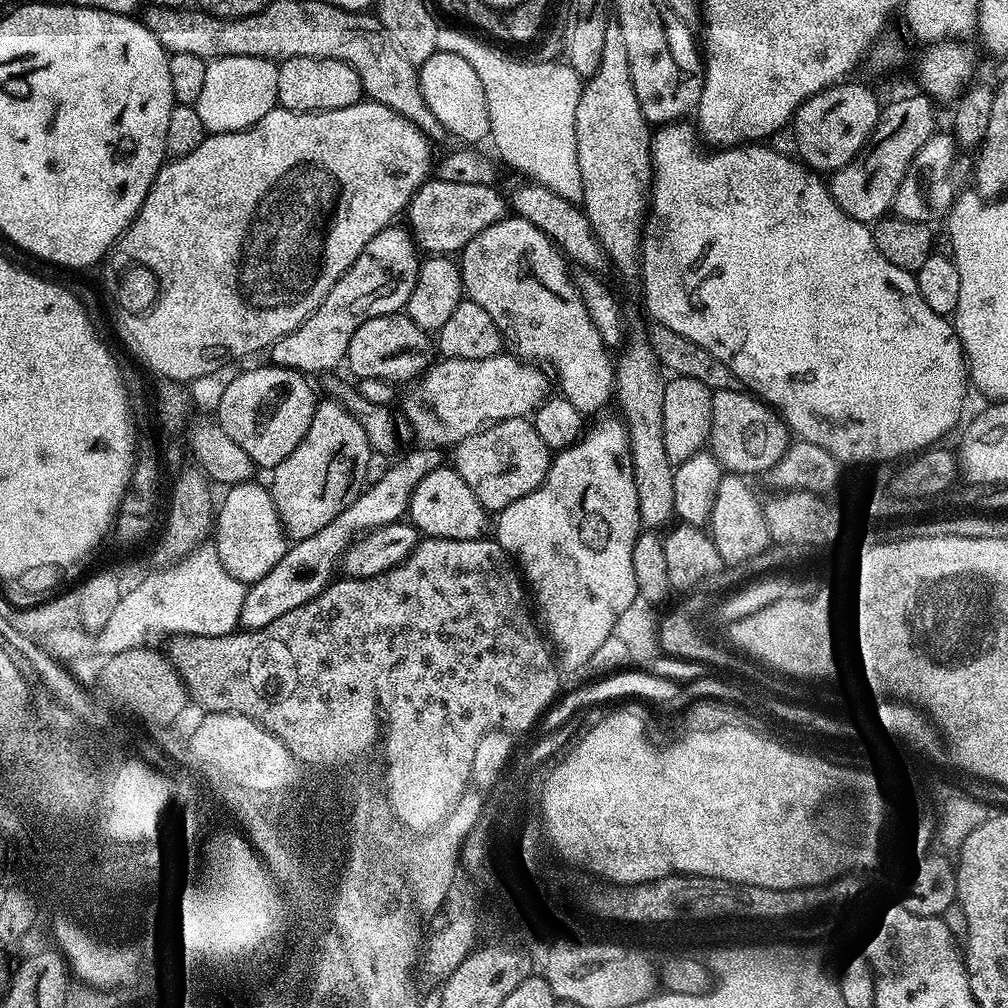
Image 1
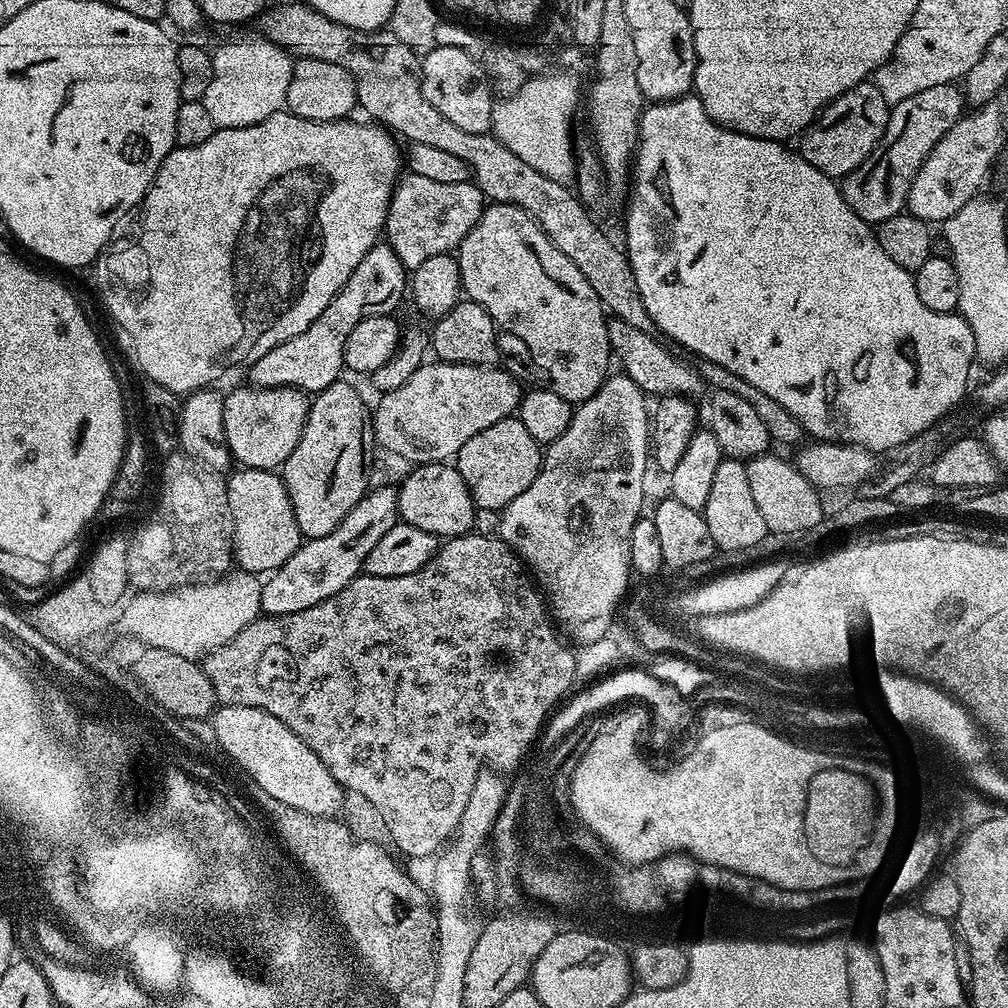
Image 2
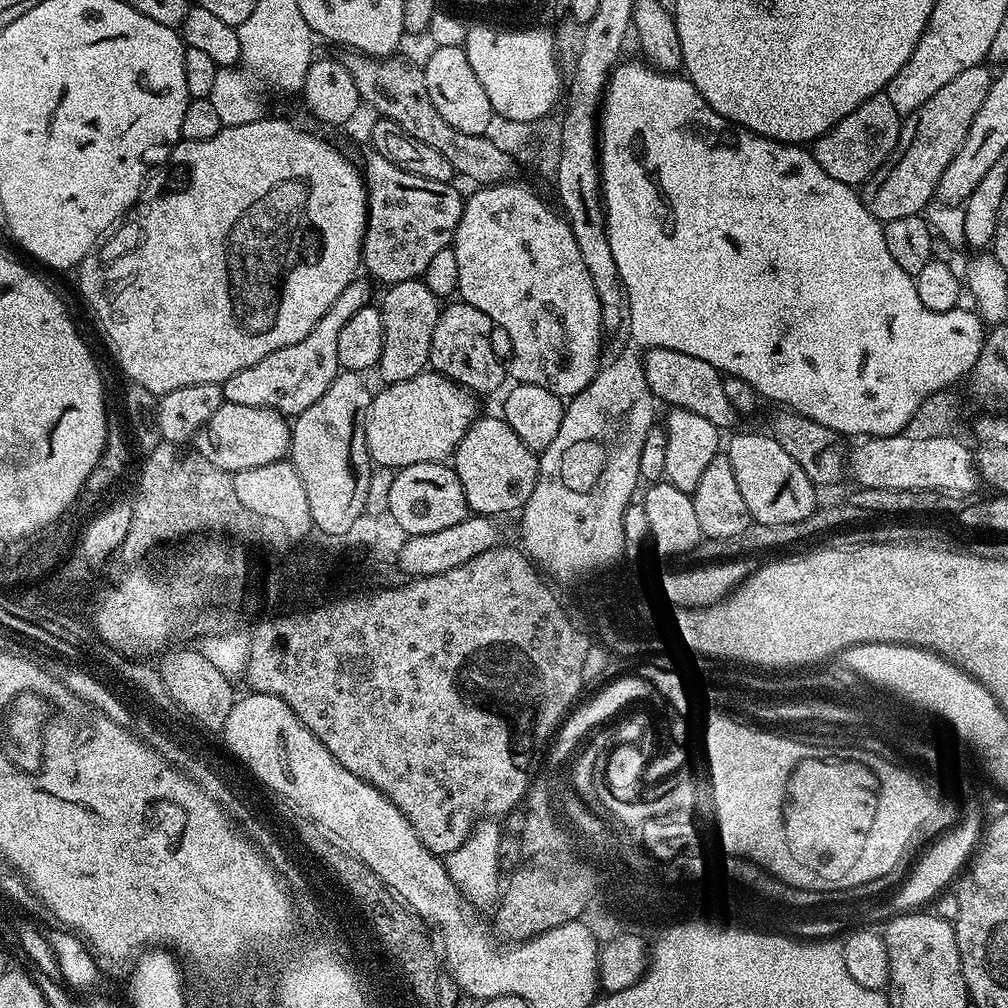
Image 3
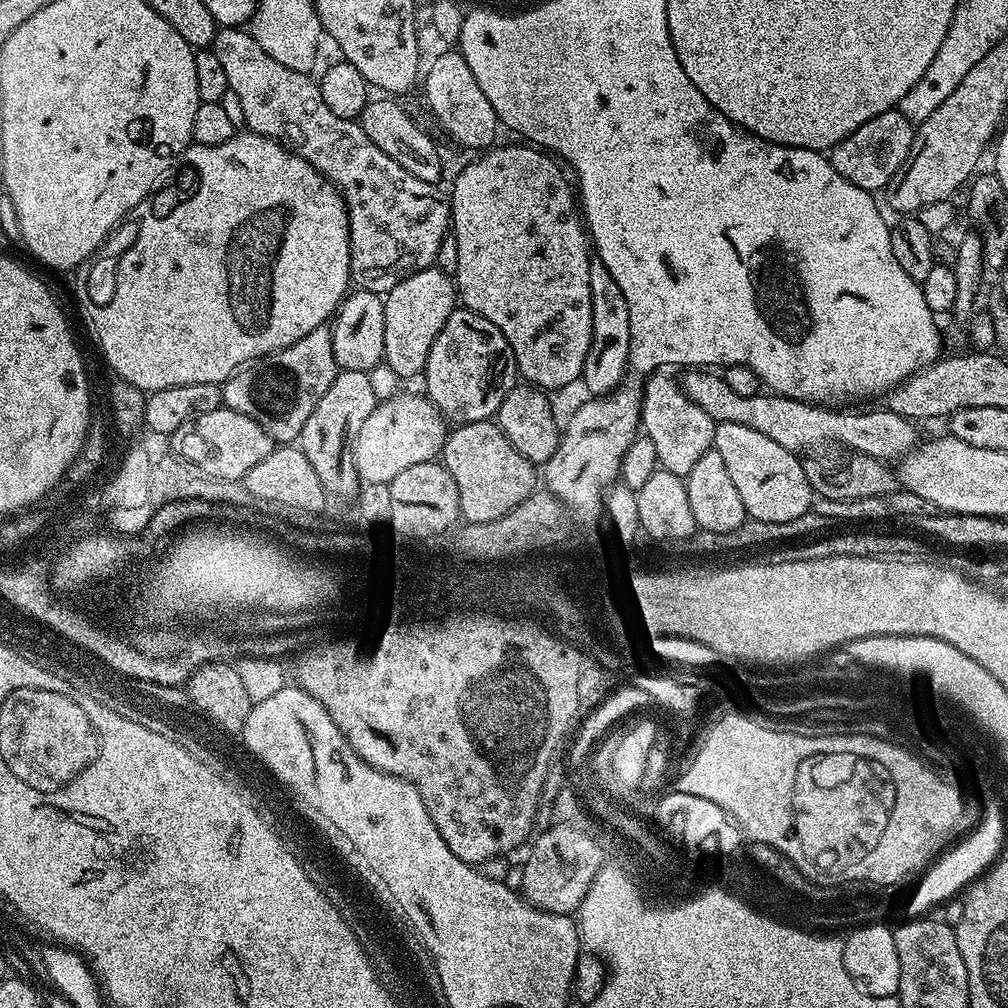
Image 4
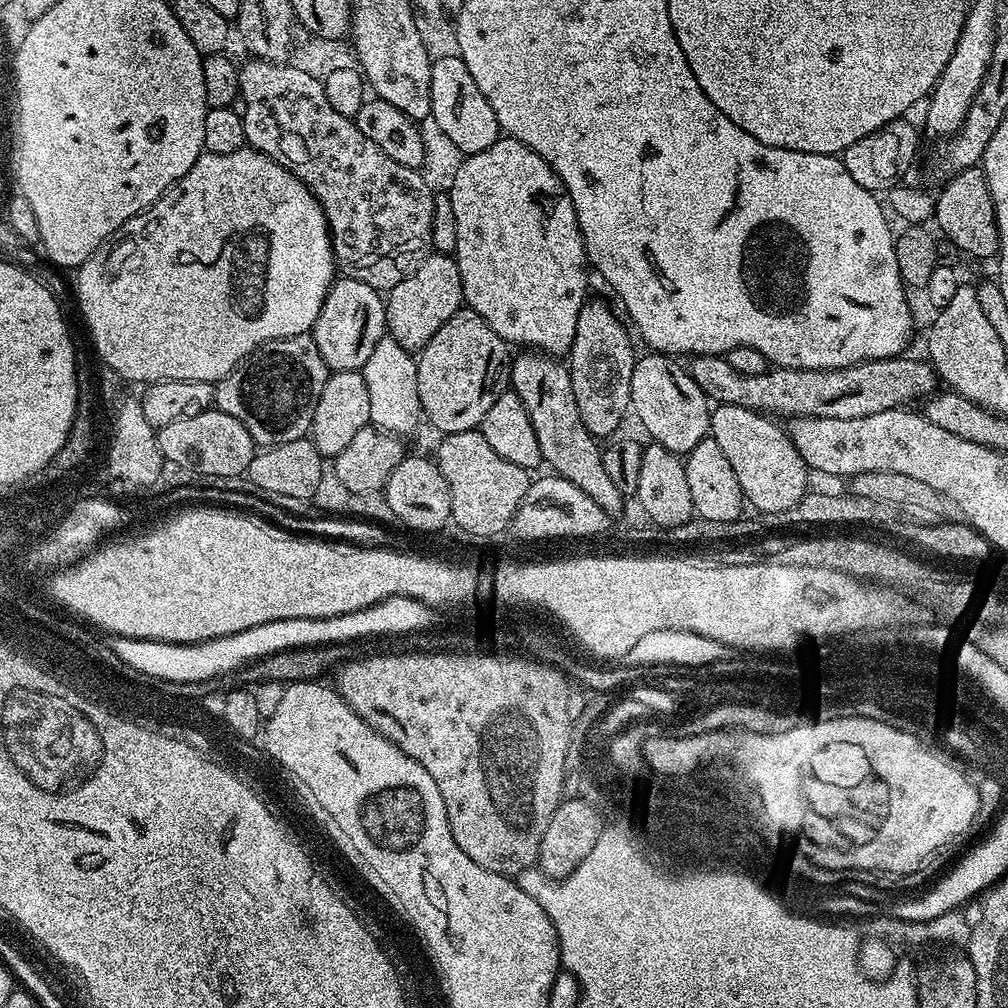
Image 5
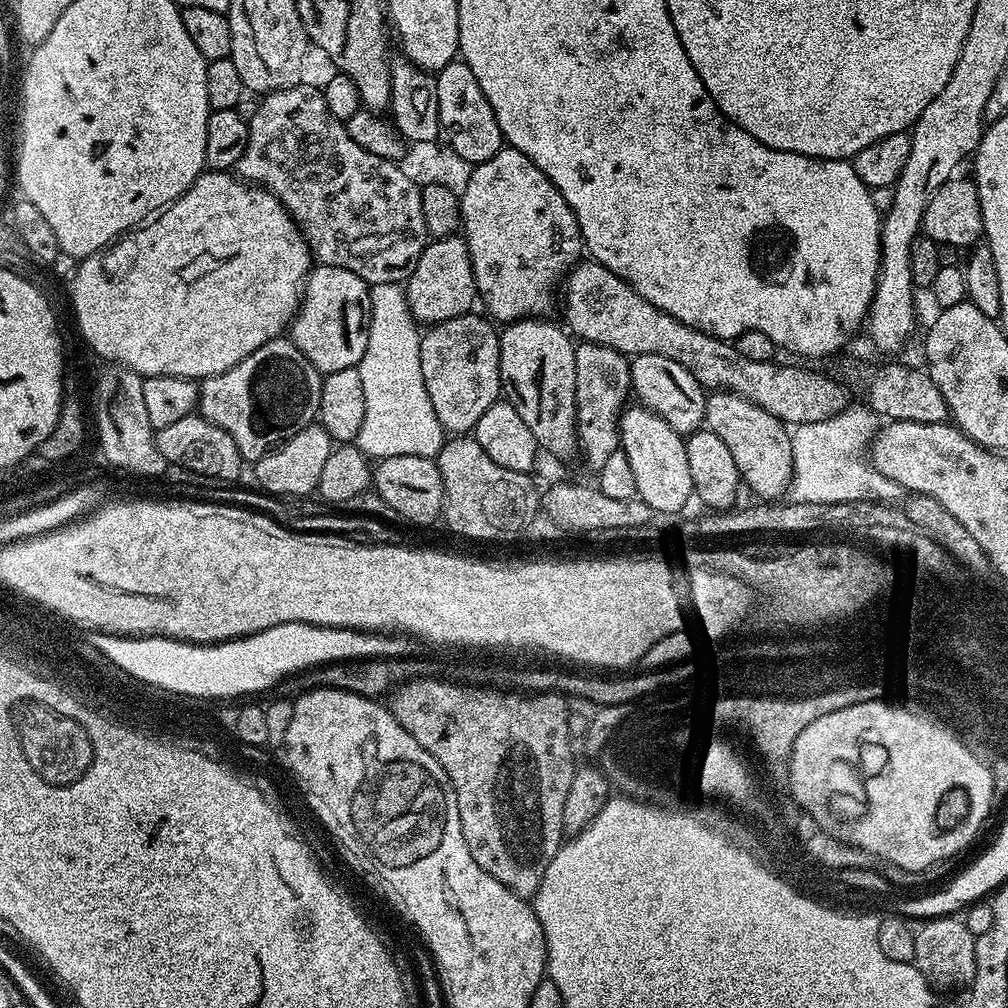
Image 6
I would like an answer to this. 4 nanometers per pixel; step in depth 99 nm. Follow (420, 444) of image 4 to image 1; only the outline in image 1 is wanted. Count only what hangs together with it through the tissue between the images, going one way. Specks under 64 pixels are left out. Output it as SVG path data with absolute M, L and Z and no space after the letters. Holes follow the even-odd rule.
M504 355L477 360L444 358L439 361L441 364L433 363L419 377L404 412L421 445L455 446L495 421L531 417L549 399L547 371L535 368L540 366L519 355Z

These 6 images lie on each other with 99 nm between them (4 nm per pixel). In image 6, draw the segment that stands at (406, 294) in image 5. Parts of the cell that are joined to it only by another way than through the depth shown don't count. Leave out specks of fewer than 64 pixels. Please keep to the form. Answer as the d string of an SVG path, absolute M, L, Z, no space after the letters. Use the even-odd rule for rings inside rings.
M463 235L441 236L433 239L422 250L416 269L403 285L408 296L408 308L417 325L441 324L450 318L469 315L472 303L477 303L478 293L474 282L474 270Z

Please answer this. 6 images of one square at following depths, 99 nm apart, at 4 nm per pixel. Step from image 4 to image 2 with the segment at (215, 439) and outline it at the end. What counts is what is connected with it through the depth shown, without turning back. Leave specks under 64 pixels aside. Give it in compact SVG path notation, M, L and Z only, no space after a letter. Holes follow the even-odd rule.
M236 388L224 396L224 437L237 465L279 469L294 454L308 417L309 397L298 388Z

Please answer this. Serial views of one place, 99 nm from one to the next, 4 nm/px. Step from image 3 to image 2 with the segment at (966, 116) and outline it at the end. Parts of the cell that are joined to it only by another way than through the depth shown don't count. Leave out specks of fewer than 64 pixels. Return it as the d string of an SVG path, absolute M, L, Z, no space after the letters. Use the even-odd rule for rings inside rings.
M955 83L933 86L920 94L911 95L905 101L891 105L888 113L888 125L882 134L882 138L876 144L876 148L849 176L843 177L842 191L850 210L858 214L870 225L878 225L886 222L886 218L894 218L905 211L910 194L910 186L926 158L938 146L938 142L955 126L960 117L965 115L966 101L964 93Z

